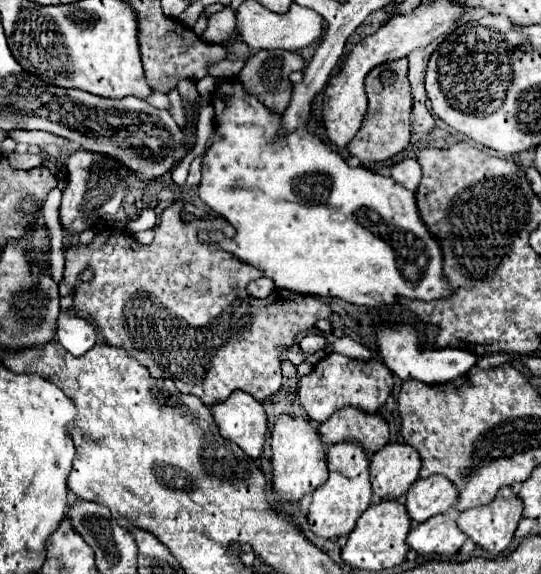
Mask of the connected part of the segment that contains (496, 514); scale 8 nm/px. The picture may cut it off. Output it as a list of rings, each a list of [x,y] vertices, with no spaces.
[[[503,486],[503,488],[497,492],[497,496],[495,496],[495,500],[493,500],[491,504],[483,506],[483,508],[463,510],[463,512],[459,514],[459,518],[457,518],[457,524],[459,524],[459,528],[461,528],[475,544],[479,544],[481,548],[485,548],[485,550],[489,550],[491,554],[499,556],[501,552],[505,552],[505,550],[509,548],[521,516],[523,516],[523,504],[521,504],[521,500],[519,500],[519,494],[515,492],[513,486]]]

